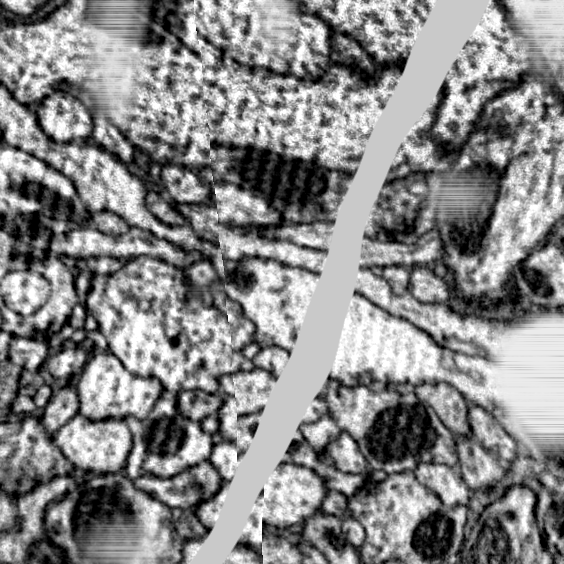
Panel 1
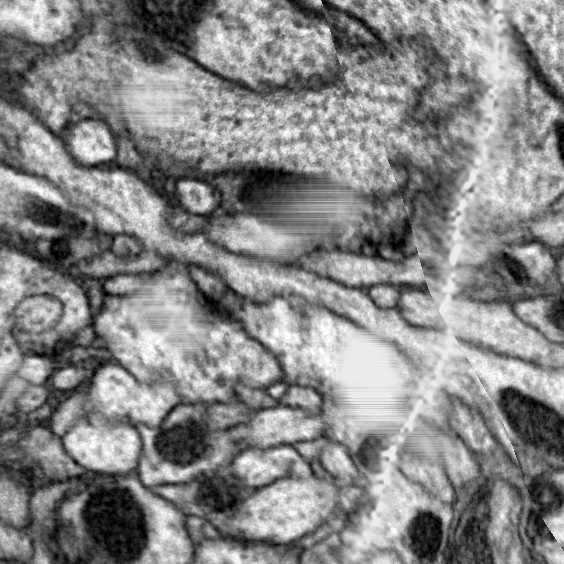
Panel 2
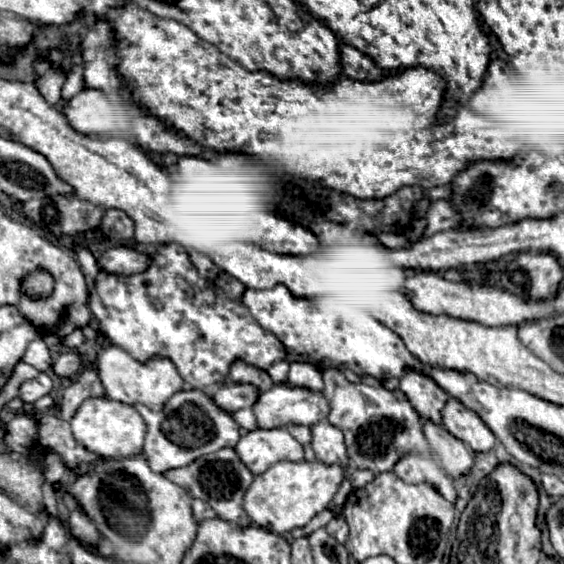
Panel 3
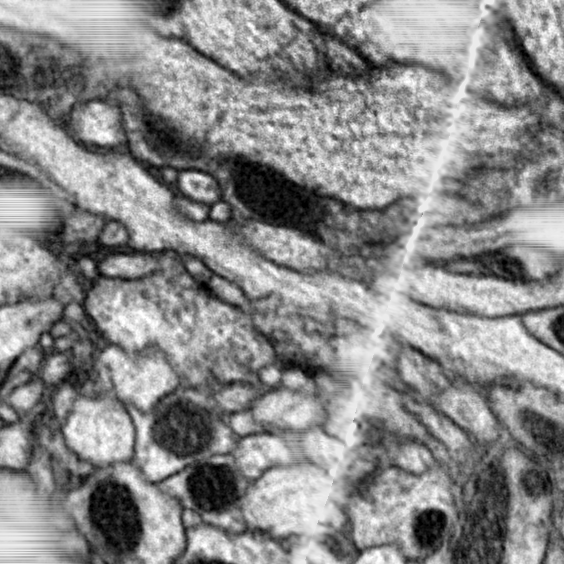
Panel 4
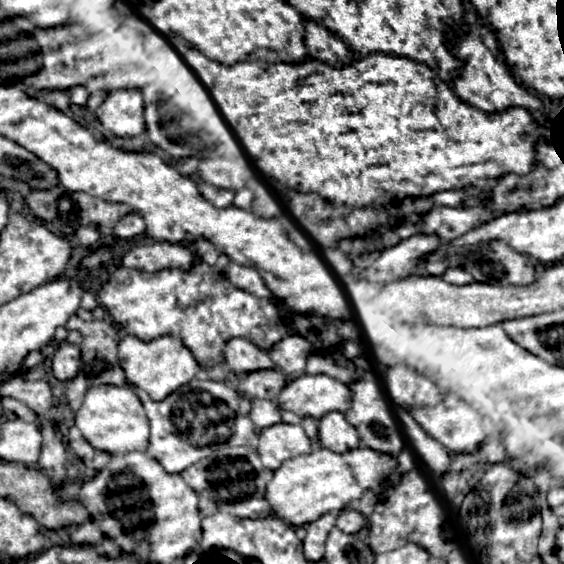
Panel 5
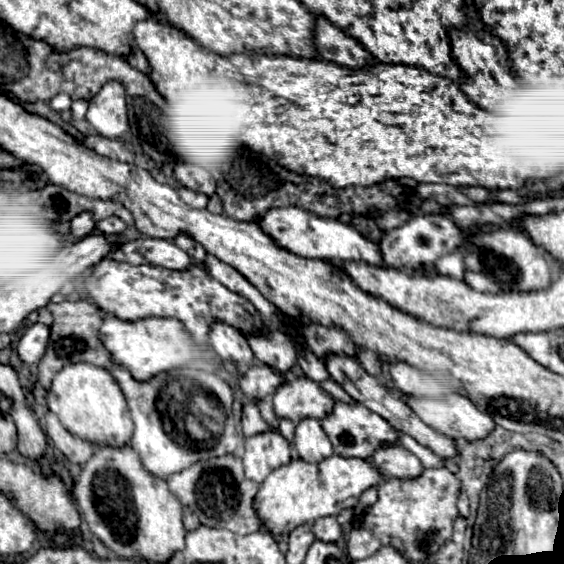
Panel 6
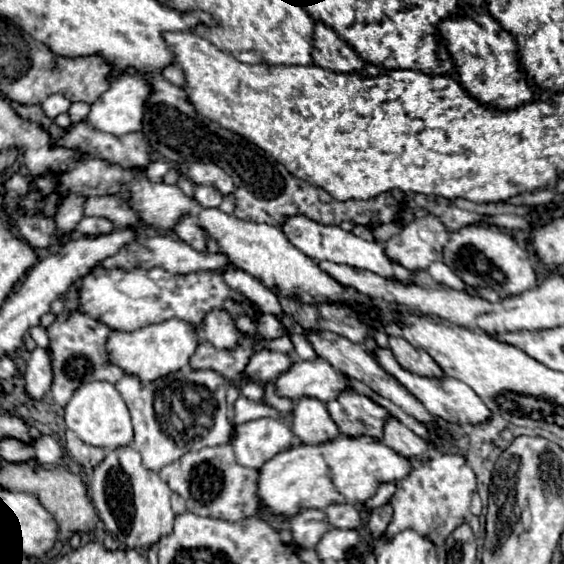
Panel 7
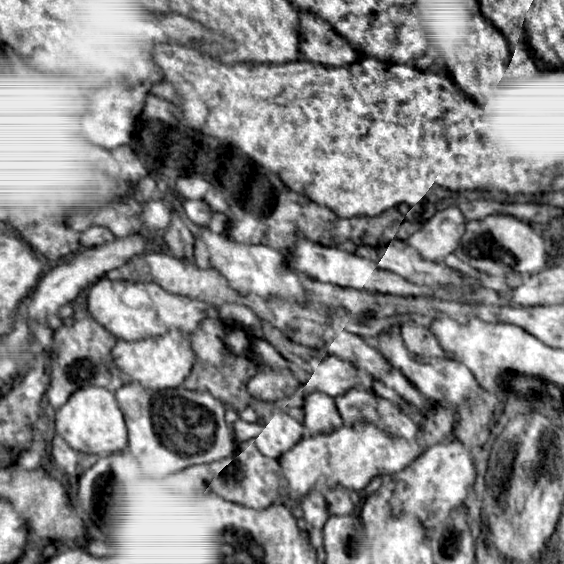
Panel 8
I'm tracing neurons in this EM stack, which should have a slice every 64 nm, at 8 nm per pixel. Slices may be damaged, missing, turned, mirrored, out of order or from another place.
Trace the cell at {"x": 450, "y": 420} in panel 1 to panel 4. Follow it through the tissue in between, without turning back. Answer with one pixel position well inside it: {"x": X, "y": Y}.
{"x": 427, "y": 379}

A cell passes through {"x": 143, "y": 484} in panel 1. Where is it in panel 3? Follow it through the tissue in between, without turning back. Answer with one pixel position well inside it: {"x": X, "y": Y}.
{"x": 220, "y": 479}

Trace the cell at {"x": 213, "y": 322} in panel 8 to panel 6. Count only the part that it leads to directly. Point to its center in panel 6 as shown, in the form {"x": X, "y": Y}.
{"x": 227, "y": 341}

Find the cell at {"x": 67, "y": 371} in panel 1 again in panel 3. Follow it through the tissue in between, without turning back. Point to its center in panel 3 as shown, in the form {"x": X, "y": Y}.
{"x": 67, "y": 364}

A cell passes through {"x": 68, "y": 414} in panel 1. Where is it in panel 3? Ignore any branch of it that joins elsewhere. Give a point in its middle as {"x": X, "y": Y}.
{"x": 87, "y": 385}

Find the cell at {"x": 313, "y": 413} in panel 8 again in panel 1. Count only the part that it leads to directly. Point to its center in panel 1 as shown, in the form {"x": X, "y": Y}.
{"x": 345, "y": 449}

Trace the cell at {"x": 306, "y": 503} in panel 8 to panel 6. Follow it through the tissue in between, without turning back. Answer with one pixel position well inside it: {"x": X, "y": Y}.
{"x": 303, "y": 537}

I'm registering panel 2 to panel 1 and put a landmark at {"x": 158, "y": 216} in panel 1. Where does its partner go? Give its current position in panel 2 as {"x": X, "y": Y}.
{"x": 172, "y": 230}

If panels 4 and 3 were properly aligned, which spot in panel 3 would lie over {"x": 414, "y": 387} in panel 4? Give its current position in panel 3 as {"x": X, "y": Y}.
{"x": 413, "y": 395}

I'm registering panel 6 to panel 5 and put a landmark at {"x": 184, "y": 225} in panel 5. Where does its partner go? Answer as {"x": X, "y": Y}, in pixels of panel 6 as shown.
{"x": 164, "y": 226}

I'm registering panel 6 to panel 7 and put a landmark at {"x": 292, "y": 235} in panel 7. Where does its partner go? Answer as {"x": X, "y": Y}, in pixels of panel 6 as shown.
{"x": 284, "y": 234}

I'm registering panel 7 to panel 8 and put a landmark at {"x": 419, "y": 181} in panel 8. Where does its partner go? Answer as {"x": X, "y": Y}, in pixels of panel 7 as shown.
{"x": 413, "y": 170}

